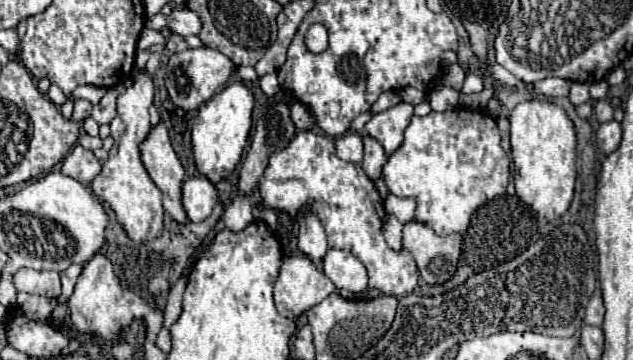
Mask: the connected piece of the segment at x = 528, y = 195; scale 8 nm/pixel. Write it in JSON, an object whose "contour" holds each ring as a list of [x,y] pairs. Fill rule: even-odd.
{"contour":[[[529,100],[519,104],[511,112],[511,156],[513,156],[513,182],[515,182],[515,192],[519,200],[529,206],[535,214],[537,220],[543,222],[553,222],[555,218],[561,218],[571,204],[573,198],[573,186],[575,186],[575,128],[573,122],[567,118],[565,110],[561,106],[555,106],[547,100]]]}

